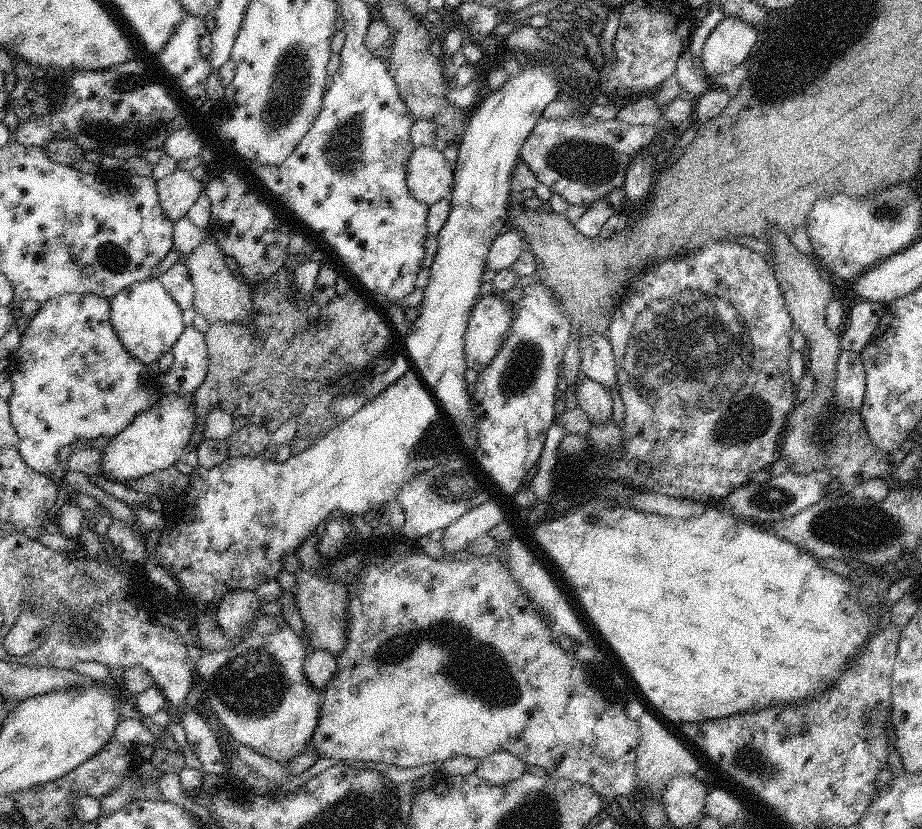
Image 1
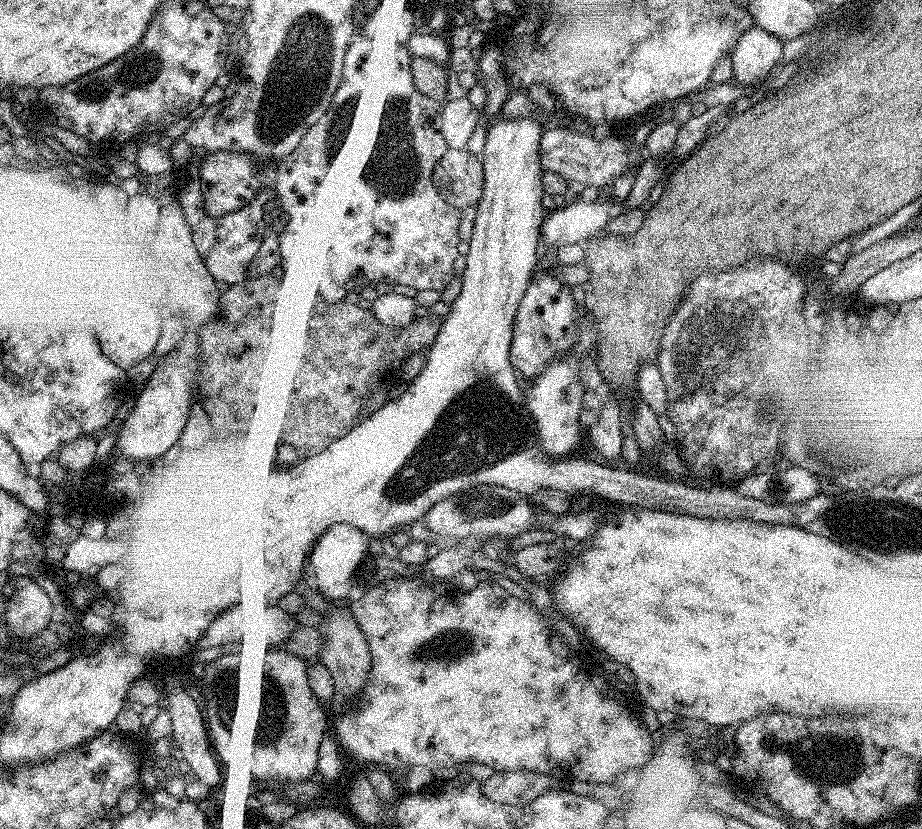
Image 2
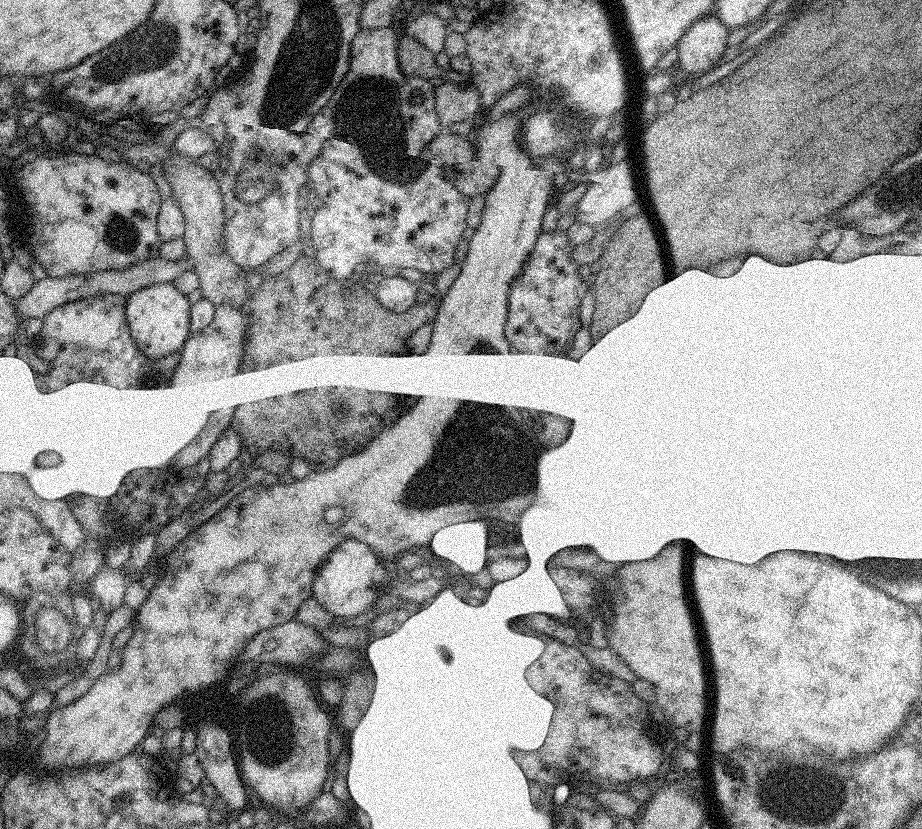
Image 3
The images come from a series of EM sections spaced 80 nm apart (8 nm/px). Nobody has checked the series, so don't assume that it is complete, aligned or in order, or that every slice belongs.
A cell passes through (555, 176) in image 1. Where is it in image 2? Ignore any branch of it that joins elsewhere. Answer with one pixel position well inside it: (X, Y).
(571, 155)

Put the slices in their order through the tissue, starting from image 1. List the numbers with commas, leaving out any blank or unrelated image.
1, 2, 3

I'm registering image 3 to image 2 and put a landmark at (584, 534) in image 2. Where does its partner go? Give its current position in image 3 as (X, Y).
(594, 567)

